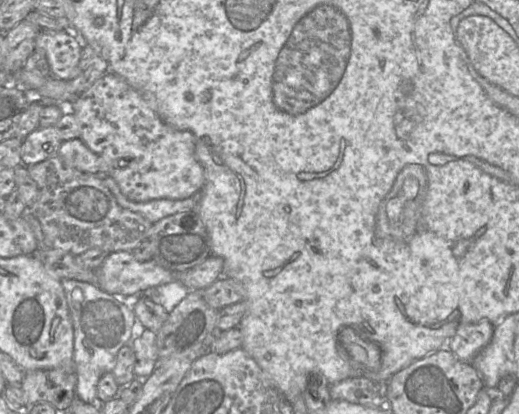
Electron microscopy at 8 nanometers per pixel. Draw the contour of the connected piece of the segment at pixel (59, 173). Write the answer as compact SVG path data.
M58 155L29 165L27 170L39 188L39 198L28 207L28 212L32 213L41 225L45 249L62 250L78 256L90 249L99 248L111 254L118 251L132 251L140 242L147 239L152 223L141 214L122 208L102 179L70 167Z

